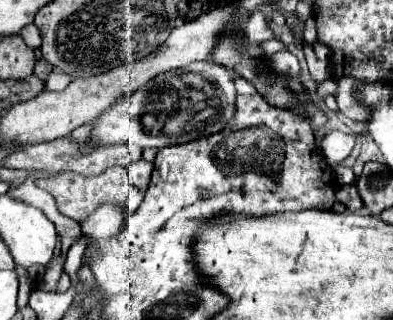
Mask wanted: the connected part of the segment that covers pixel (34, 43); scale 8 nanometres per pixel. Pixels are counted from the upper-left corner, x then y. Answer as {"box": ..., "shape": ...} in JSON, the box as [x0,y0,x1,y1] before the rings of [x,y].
{"box":[20,23,42,51],"shape":[[[34,23],[26,25],[26,27],[20,31],[20,35],[22,35],[22,39],[26,41],[26,45],[30,45],[32,51],[36,51],[36,49],[40,47],[40,43],[42,43],[42,39],[40,39],[40,31],[38,31],[38,27],[36,27]]]}

